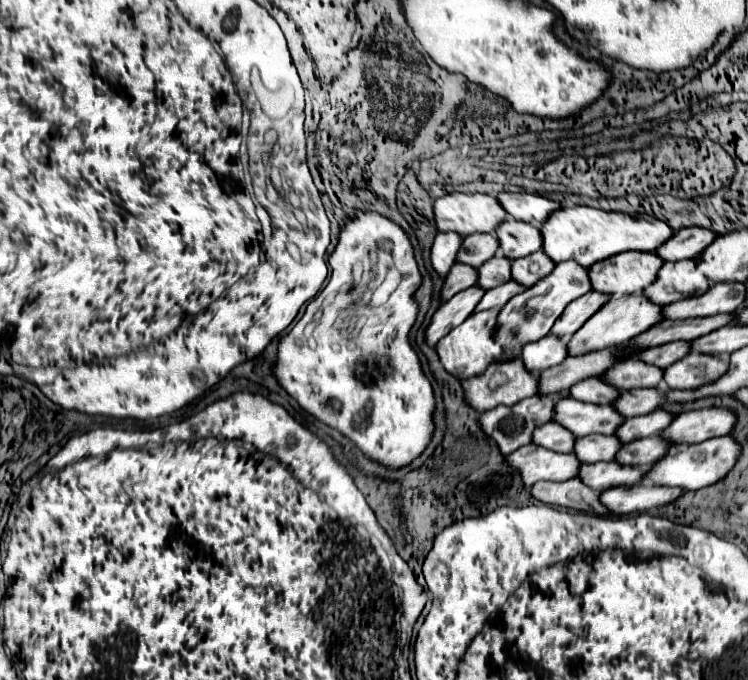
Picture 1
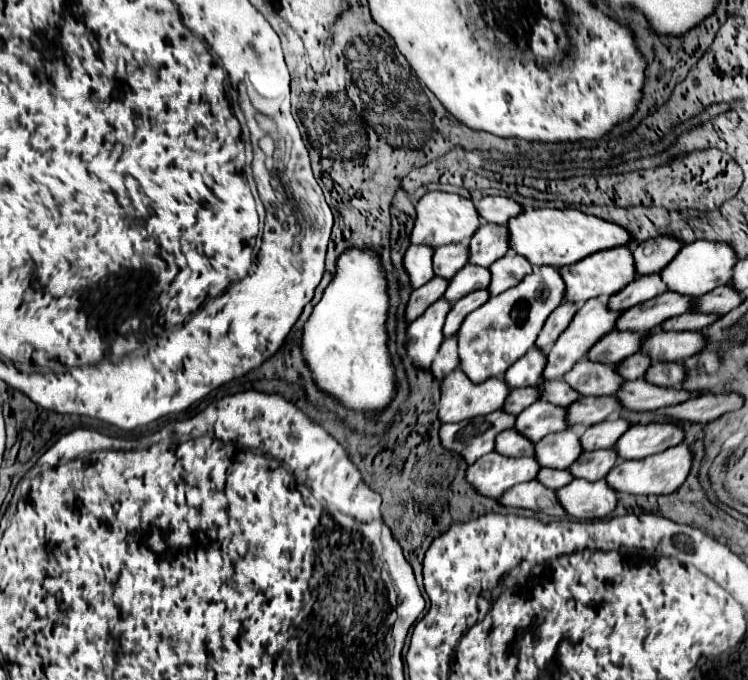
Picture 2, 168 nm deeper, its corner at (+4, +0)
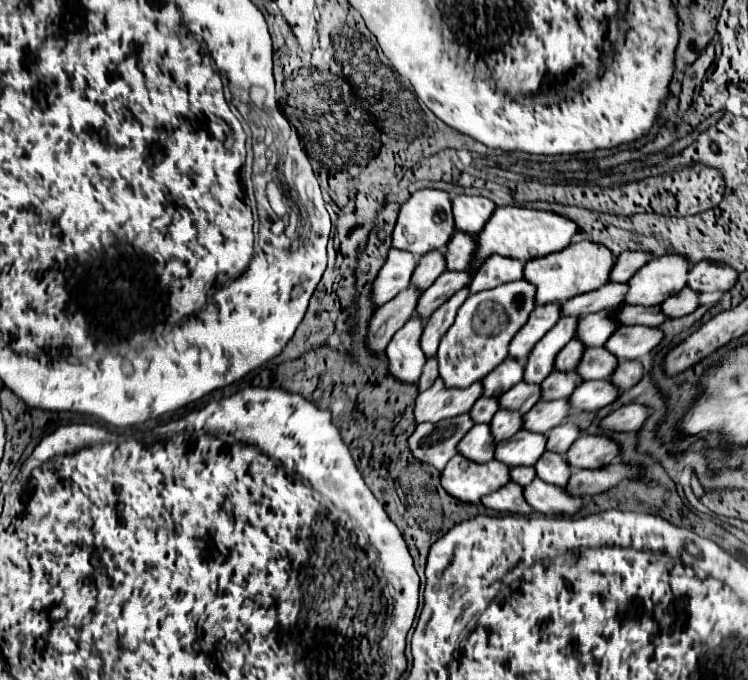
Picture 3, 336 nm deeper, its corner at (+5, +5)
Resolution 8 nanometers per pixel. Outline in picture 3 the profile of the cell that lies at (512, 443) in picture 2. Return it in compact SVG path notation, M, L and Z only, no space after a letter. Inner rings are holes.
M489 423L475 425L467 439L463 439L463 447L459 447L459 453L465 455L467 459L487 463L495 459L495 449L497 449L497 439L491 433Z

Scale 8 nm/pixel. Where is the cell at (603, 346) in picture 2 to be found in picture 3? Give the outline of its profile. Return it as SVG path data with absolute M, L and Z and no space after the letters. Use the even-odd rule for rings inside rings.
M573 339L573 341L567 343L567 347L563 347L563 351L557 355L557 359L555 359L555 369L559 369L559 371L573 371L573 369L579 365L585 349L587 349L587 345L581 343L581 339Z

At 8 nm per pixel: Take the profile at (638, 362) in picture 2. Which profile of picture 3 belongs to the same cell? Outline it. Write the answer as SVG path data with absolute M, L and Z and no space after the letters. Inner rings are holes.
M589 347L577 367L585 379L611 379L617 369L617 359L605 347Z

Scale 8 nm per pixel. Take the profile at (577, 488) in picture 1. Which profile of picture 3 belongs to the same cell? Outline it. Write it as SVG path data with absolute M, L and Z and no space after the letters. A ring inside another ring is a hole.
M513 481L503 485L501 489L489 493L487 497L483 497L481 503L489 509L505 511L505 513L521 513L521 515L533 513L533 507L529 507L529 503L523 495L523 487L513 483Z

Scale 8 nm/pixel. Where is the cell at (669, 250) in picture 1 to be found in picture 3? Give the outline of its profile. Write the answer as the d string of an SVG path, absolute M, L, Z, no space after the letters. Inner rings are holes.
M623 251L617 257L615 263L615 273L611 271L611 281L619 281L619 283L627 283L635 271L639 271L643 265L647 265L655 255L651 255L649 251Z

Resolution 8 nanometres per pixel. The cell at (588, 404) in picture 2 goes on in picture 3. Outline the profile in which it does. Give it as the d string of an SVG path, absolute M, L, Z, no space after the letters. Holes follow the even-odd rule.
M559 399L559 401L543 401L539 407L533 407L531 411L525 413L525 429L535 431L535 433L549 433L561 421L565 421L571 415L573 407L569 399Z

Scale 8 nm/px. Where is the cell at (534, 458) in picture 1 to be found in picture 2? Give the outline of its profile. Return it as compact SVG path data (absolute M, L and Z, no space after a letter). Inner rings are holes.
M490 452L466 468L466 482L478 494L496 500L514 484L534 480L538 470L540 464L534 458L506 458Z

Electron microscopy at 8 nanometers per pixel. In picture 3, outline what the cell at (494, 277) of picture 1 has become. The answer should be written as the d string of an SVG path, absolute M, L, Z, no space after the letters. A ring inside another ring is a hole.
M445 271L443 275L439 275L439 279L429 289L423 291L423 295L419 299L417 313L427 319L455 291L459 291L463 287L469 287L471 279L473 279L473 273L471 271Z

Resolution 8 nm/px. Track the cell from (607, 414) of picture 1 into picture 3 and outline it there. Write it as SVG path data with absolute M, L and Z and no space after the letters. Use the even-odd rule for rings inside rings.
M501 409L495 413L495 419L491 421L491 429L495 433L495 439L511 439L515 433L523 431L523 413Z

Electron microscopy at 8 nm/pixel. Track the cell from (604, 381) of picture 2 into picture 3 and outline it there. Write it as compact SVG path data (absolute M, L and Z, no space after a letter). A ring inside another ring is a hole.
M553 371L541 385L543 399L567 399L581 383L577 371Z

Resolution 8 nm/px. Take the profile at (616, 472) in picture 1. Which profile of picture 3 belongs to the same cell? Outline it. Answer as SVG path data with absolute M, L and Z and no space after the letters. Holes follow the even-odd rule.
M521 465L521 467L515 467L515 469L511 469L511 481L515 481L515 483L519 483L519 485L529 485L529 483L533 483L537 479L537 471L535 471L535 467L531 467L531 465Z

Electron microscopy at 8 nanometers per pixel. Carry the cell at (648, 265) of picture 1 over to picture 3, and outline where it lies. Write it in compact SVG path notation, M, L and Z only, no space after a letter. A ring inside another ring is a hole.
M579 237L567 251L559 251L557 255L547 255L547 259L531 259L525 263L525 279L535 283L539 295L539 303L563 303L573 299L575 295L583 295L589 291L597 291L599 287L609 283L611 271L615 267L617 257L601 243L593 243L587 237Z

